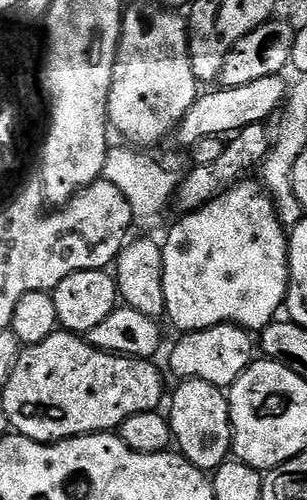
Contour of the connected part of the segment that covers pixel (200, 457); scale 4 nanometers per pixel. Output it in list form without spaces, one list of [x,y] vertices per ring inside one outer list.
[[[203,379],[182,380],[178,385],[181,386],[174,393],[172,390],[169,409],[167,405],[169,426],[176,448],[197,469],[217,469],[230,460],[233,452],[233,424],[226,390],[219,385],[203,383]]]

